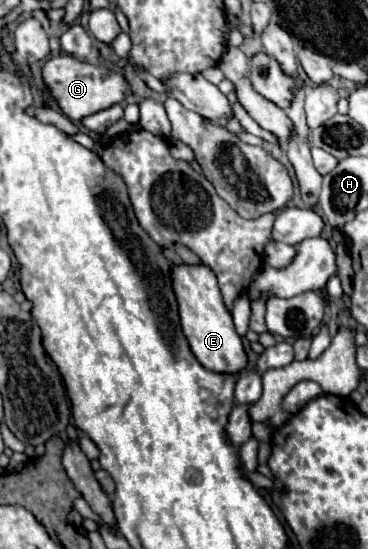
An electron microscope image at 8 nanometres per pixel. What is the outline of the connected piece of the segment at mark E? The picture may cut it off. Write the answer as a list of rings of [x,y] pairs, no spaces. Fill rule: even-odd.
[[[182,264],[172,268],[172,280],[180,308],[180,326],[198,362],[210,372],[218,374],[236,374],[244,370],[248,364],[248,354],[242,346],[242,338],[236,334],[232,314],[224,306],[214,272],[204,264],[200,266]]]

